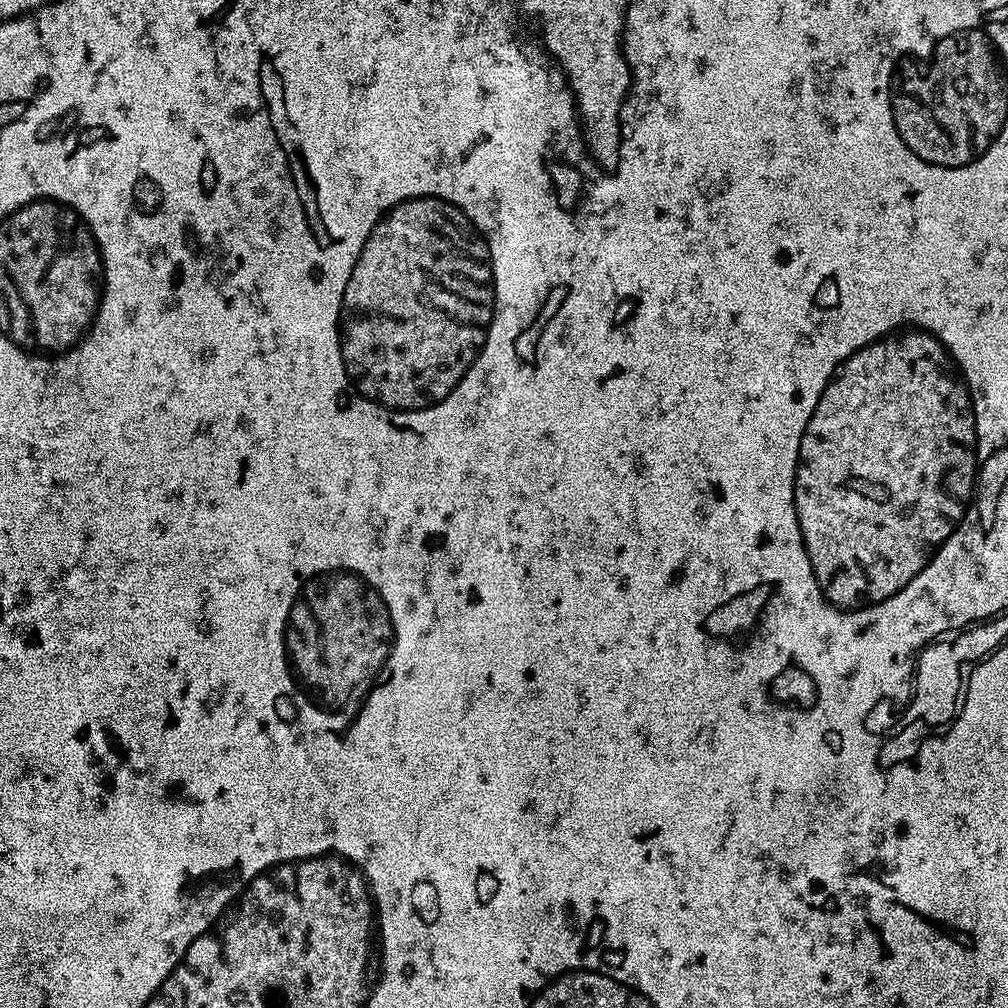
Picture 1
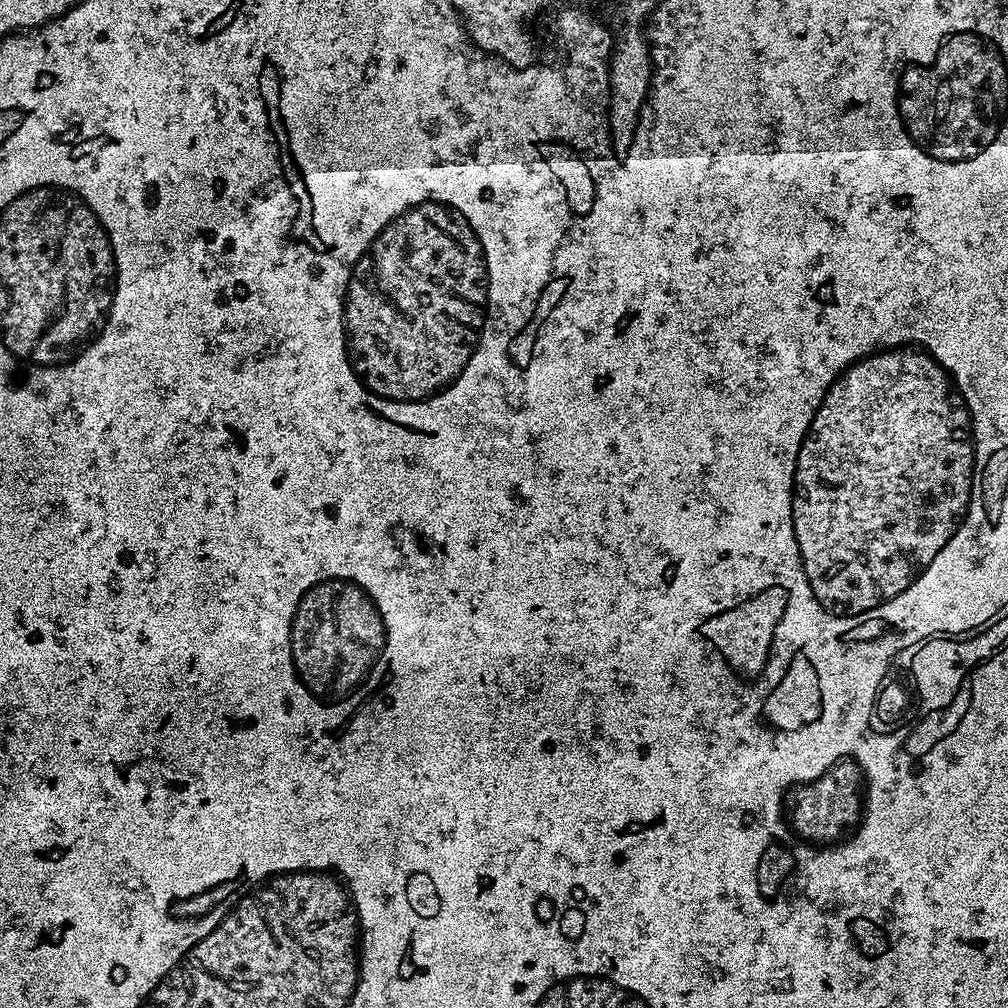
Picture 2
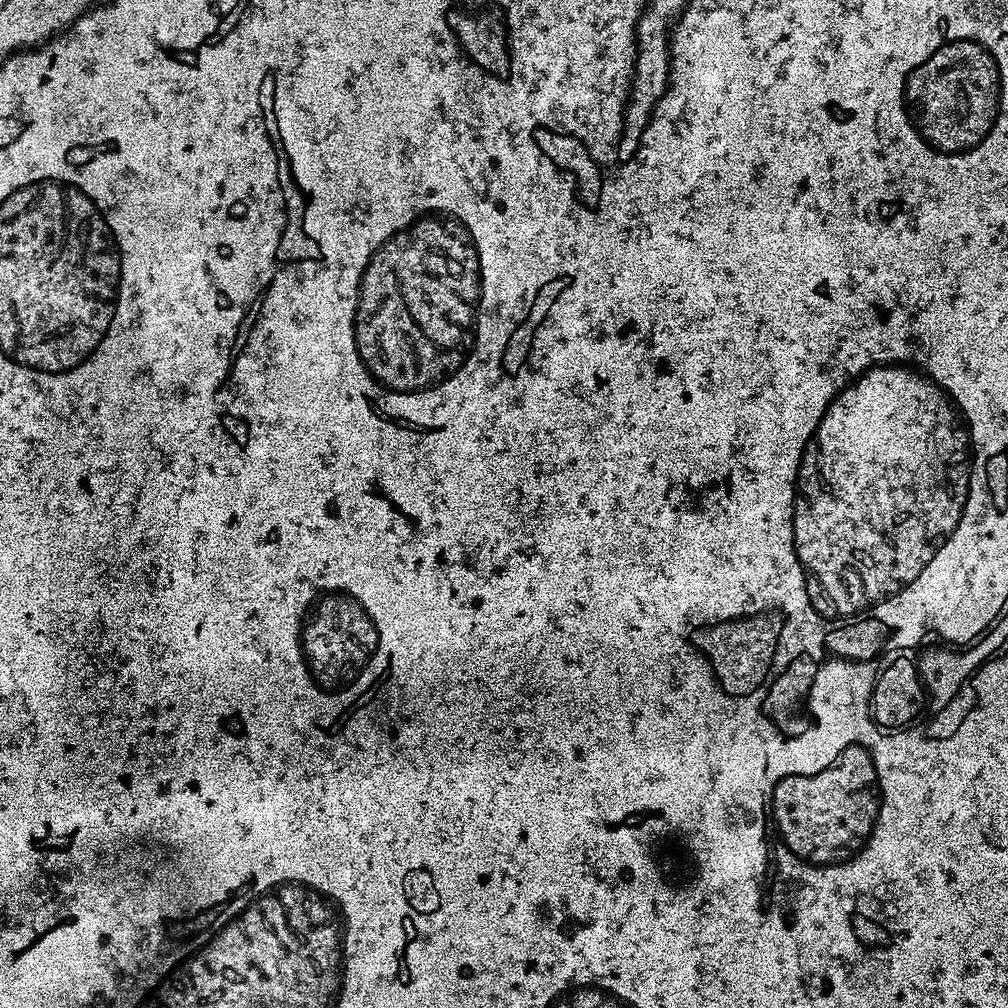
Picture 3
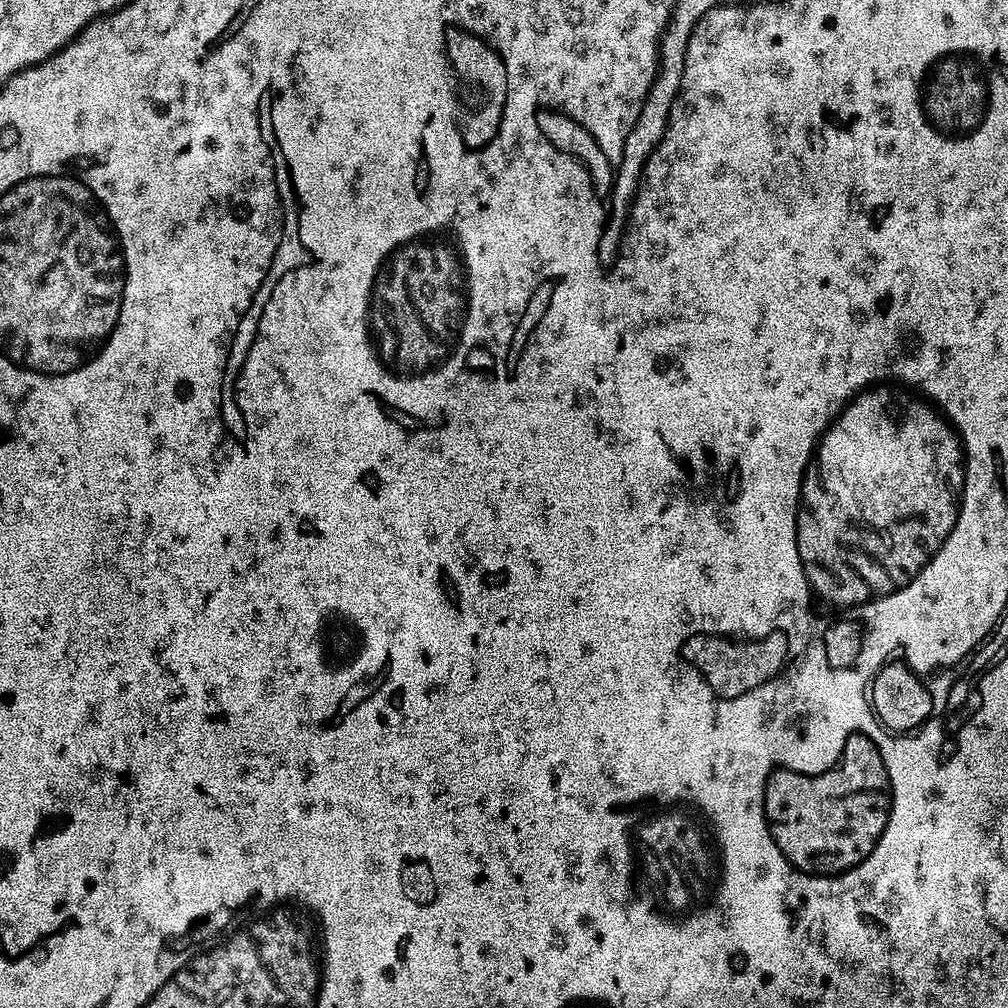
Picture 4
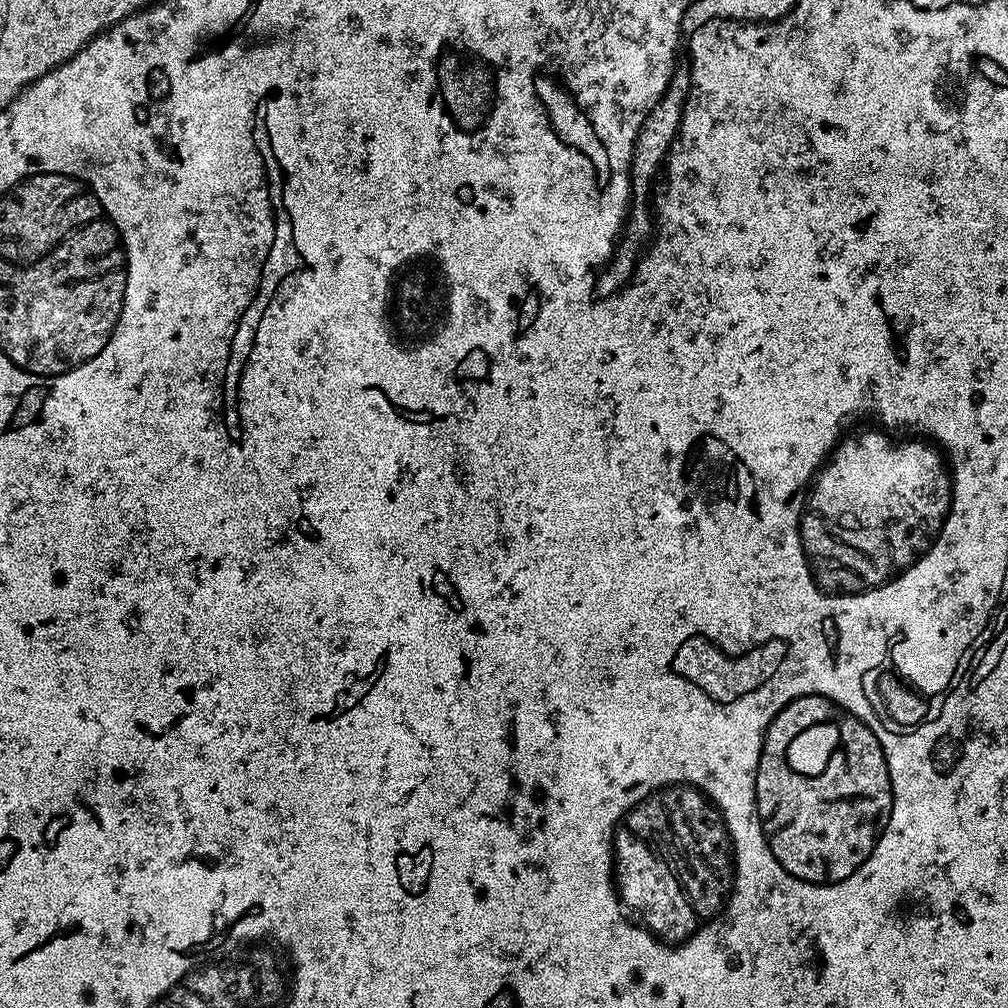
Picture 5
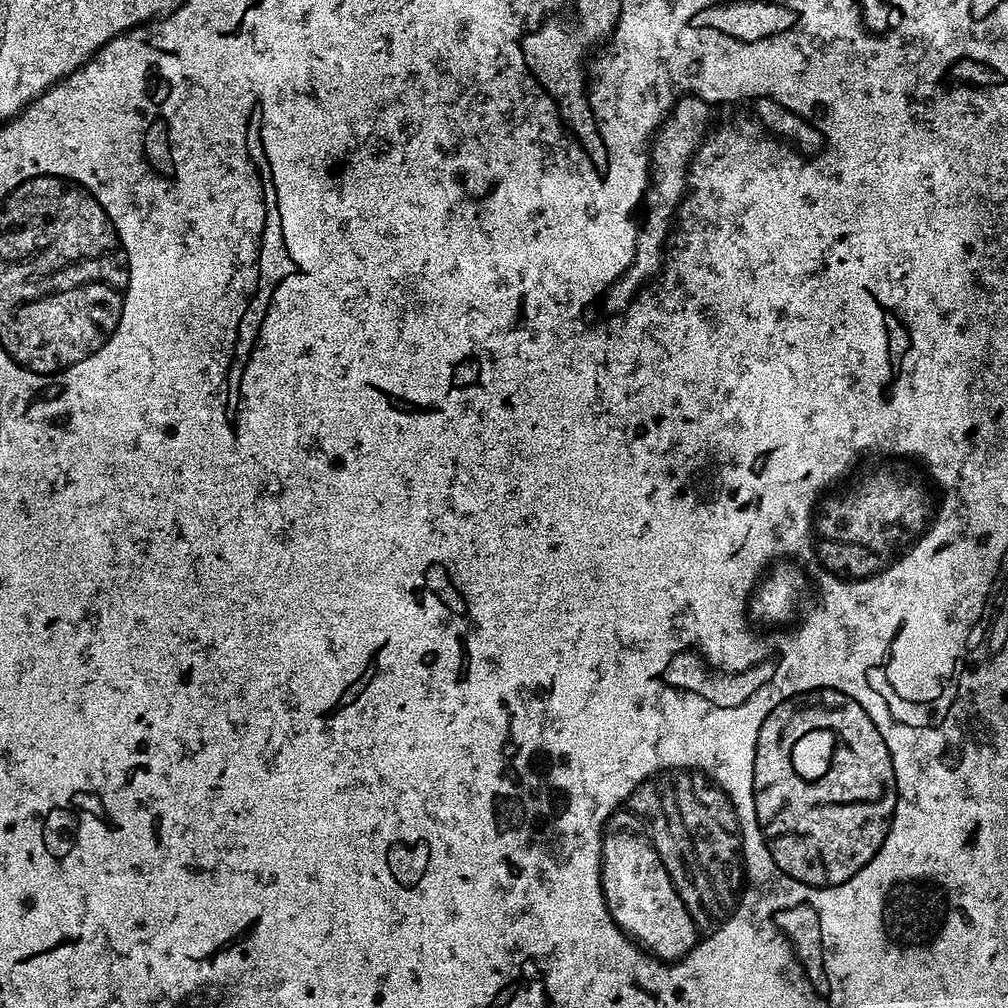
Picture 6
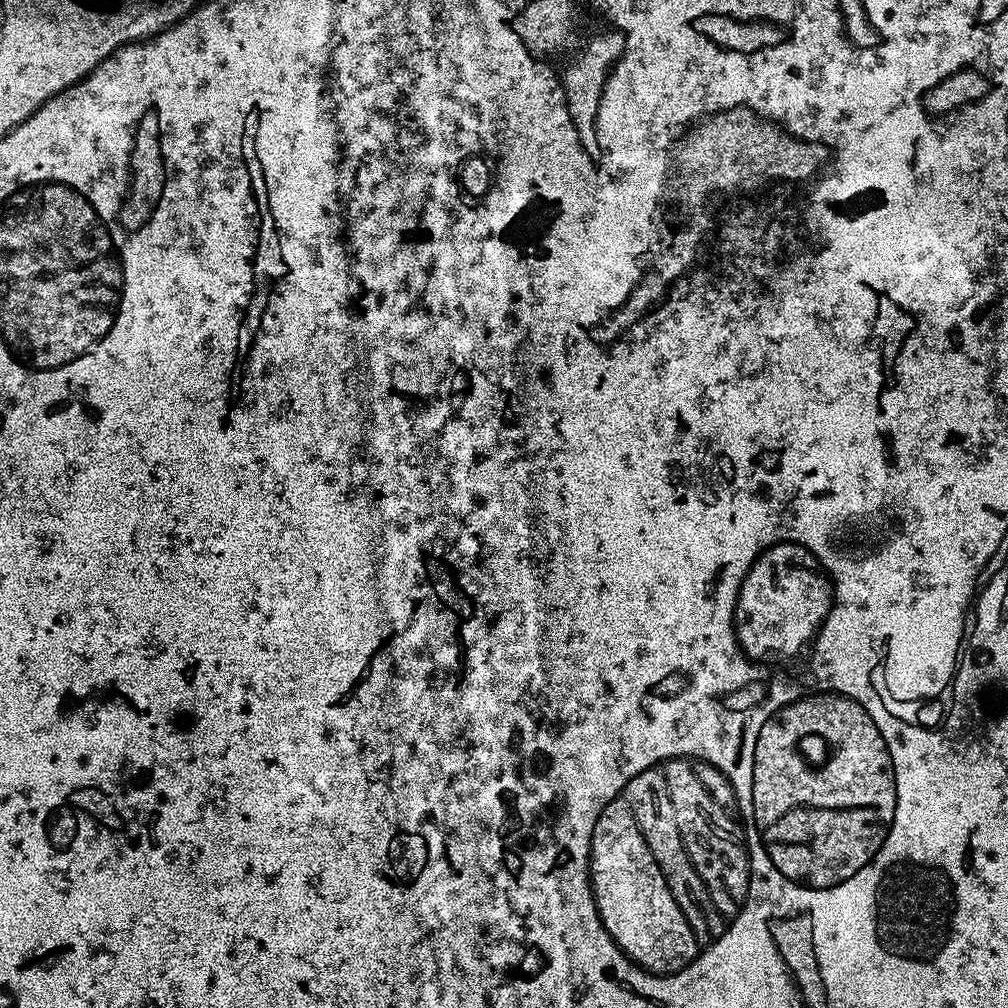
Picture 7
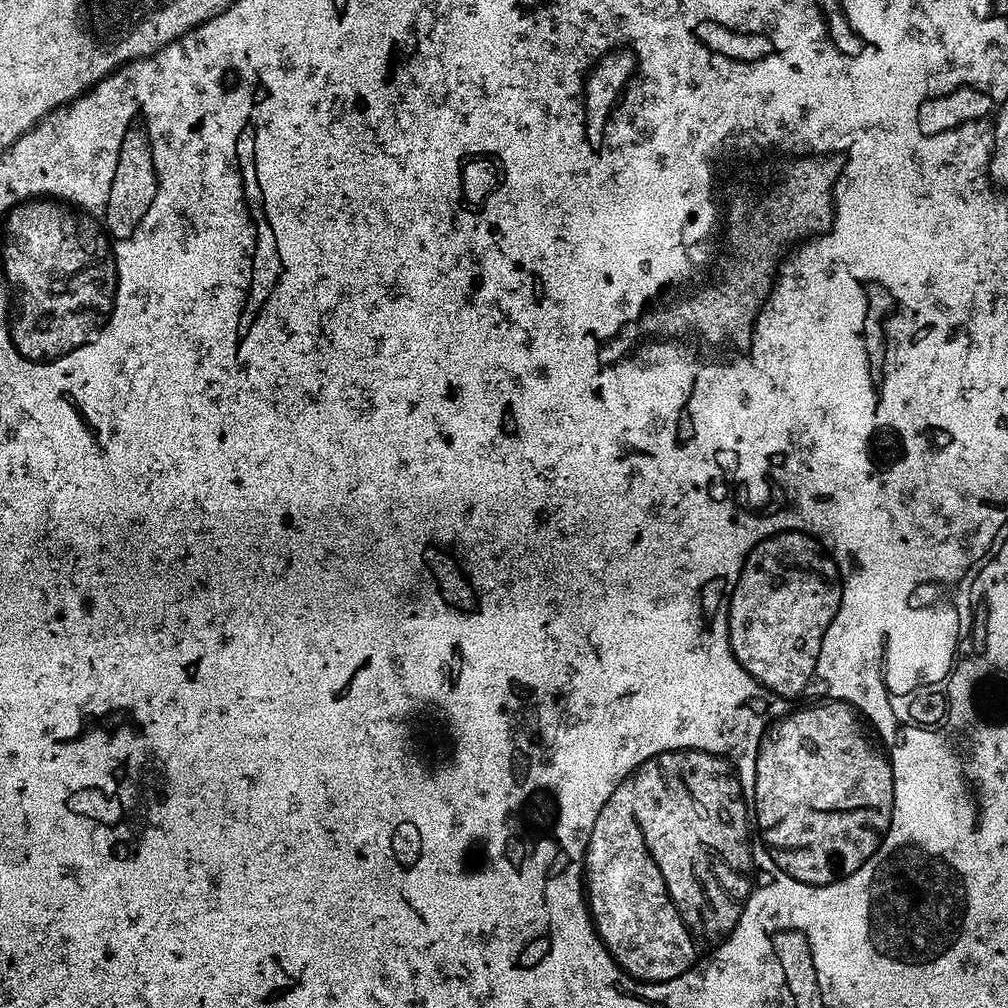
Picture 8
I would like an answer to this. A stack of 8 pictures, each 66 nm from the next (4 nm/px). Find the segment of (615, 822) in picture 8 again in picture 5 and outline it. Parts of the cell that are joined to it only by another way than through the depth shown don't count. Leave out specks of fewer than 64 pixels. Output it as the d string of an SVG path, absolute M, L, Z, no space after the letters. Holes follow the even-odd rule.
M622 828L613 835L614 876L621 901L639 912L654 936L668 944L683 943L699 927L697 909L685 898L680 881L659 853L642 836L629 832Z

